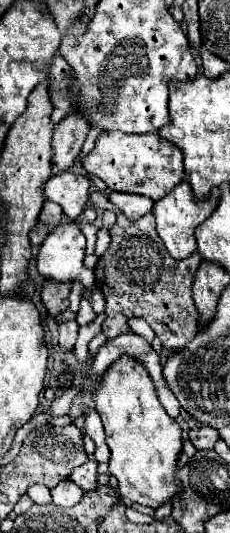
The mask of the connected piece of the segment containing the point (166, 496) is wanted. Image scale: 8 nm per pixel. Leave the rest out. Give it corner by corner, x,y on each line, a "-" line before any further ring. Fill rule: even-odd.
120,357
106,369
92,399
104,423
106,443
112,451
108,469
118,479
120,497
152,509
172,501
172,497
180,493
176,459
182,449
182,429
160,405
146,369
134,357

